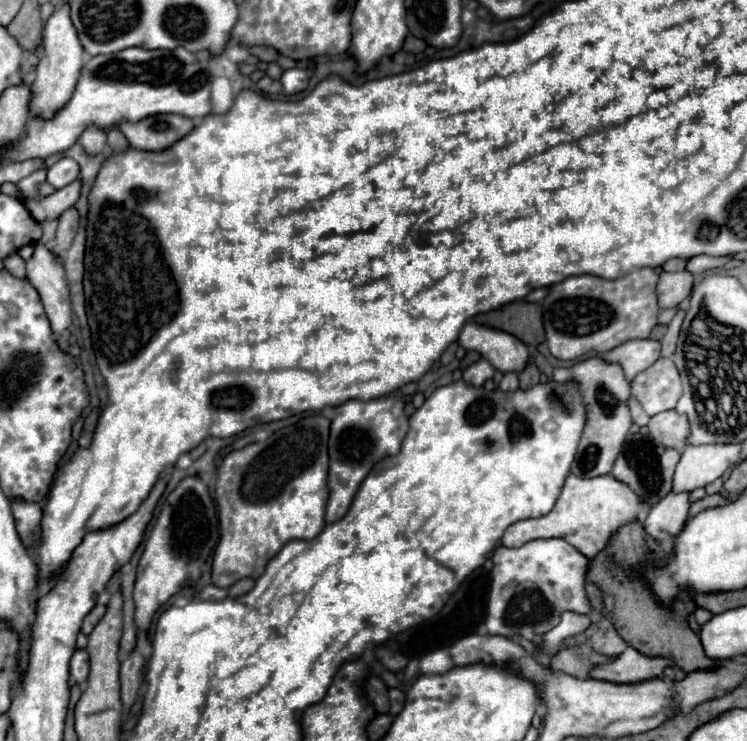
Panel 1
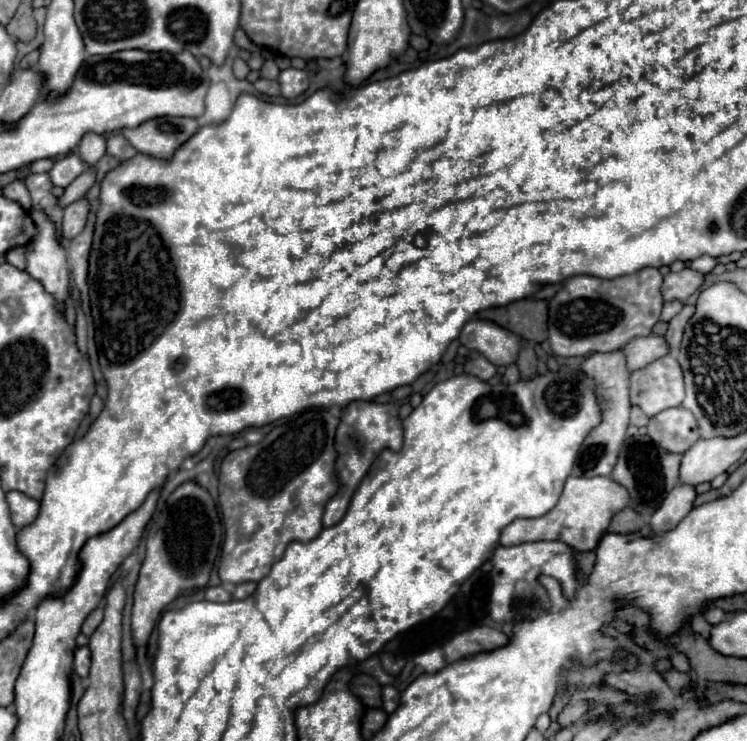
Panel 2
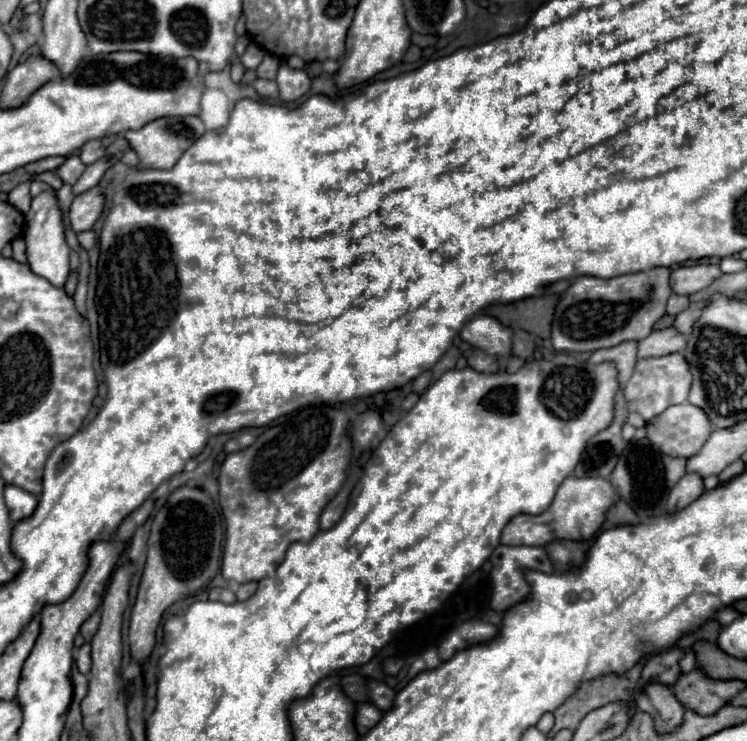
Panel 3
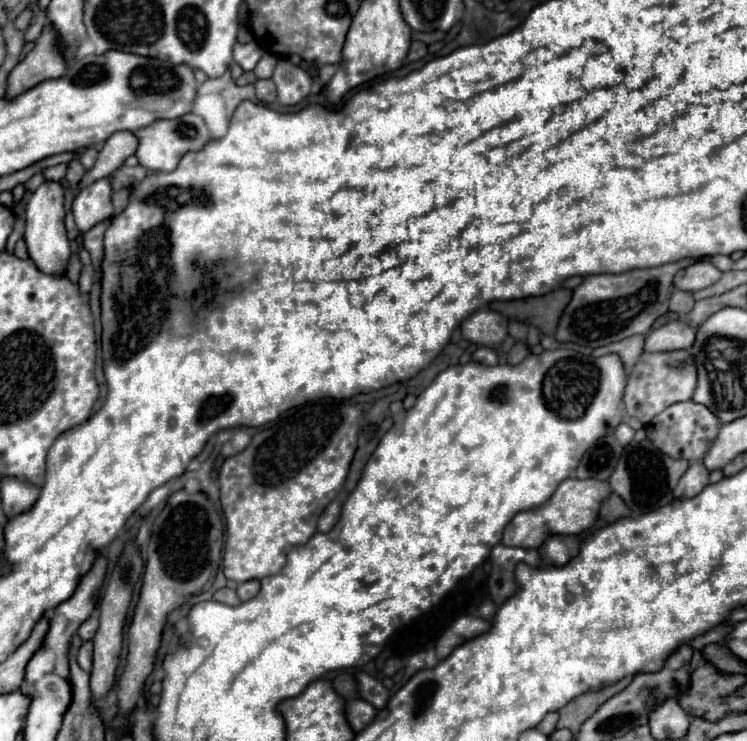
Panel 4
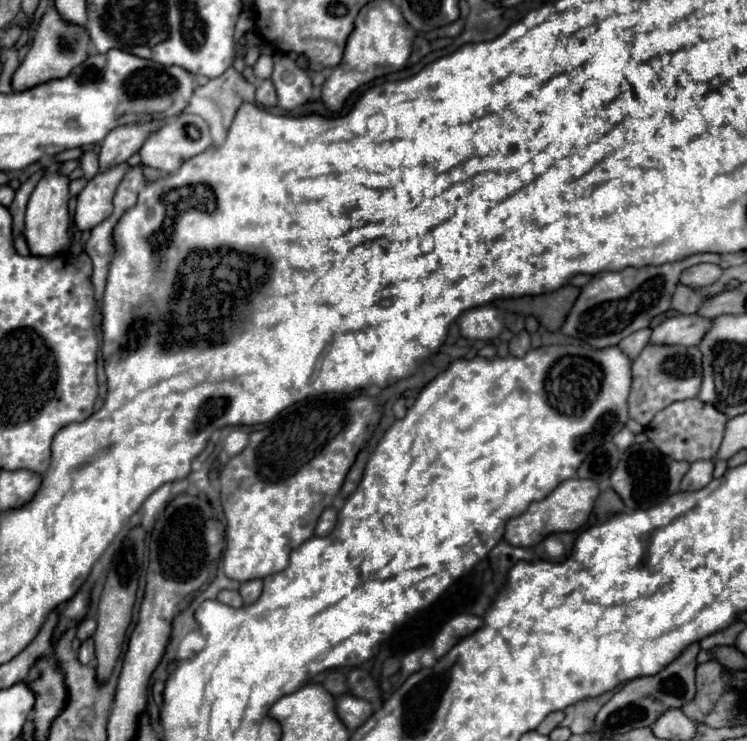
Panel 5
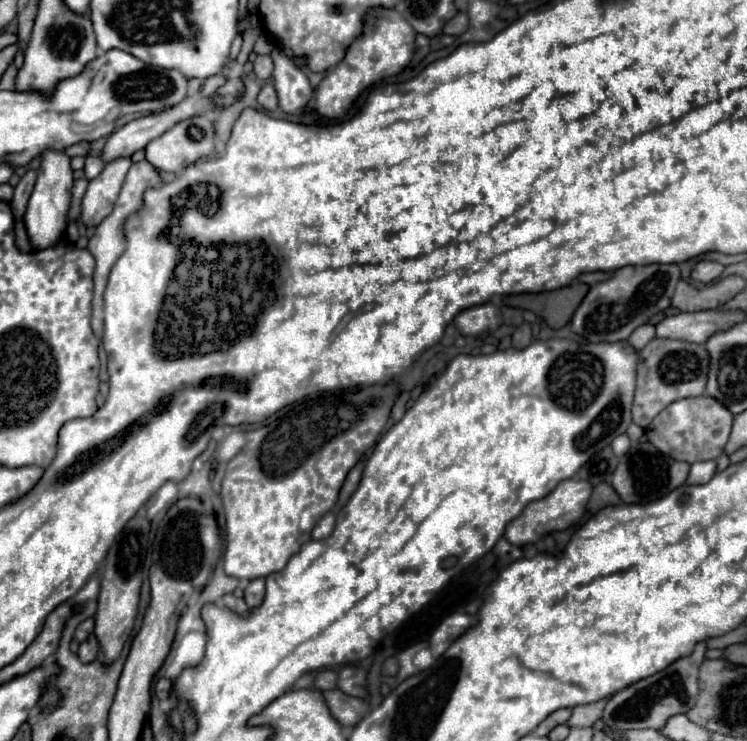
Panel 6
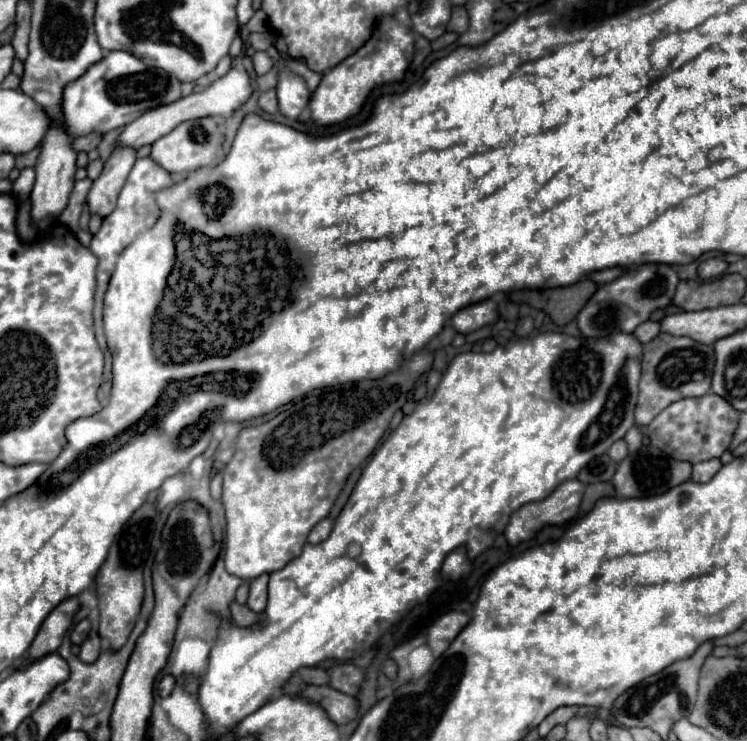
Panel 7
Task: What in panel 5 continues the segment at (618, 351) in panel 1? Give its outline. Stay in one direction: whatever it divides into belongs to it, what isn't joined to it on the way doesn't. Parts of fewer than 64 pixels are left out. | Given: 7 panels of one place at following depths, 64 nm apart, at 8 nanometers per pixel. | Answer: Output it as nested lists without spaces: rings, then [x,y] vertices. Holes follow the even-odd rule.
[[[678,314],[674,318],[664,320],[660,326],[652,330],[652,344],[684,344],[696,346],[704,338],[704,334],[712,328],[712,320],[704,316],[686,316]]]

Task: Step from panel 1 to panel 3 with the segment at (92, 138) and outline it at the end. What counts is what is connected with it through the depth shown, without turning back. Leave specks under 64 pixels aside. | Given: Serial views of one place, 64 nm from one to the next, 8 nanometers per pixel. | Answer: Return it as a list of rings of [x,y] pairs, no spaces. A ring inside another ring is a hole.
[[[90,140],[80,148],[80,160],[84,164],[94,164],[102,154],[104,154],[104,148],[98,140]]]

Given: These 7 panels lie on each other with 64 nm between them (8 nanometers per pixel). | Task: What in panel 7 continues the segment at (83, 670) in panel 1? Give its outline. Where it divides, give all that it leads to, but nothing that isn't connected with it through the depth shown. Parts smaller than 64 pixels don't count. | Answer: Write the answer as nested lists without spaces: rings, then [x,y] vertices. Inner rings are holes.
[[[92,628],[88,638],[84,640],[84,644],[80,648],[80,660],[92,664],[98,660],[98,656],[100,656],[100,636],[98,636],[98,630]]]

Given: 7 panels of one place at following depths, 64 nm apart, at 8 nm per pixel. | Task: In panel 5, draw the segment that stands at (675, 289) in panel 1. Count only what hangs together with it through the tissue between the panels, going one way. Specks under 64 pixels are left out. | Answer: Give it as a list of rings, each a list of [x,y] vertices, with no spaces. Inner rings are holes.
[[[696,264],[682,272],[680,282],[692,288],[700,288],[700,286],[714,284],[720,278],[720,274],[722,274],[722,268],[718,264]]]

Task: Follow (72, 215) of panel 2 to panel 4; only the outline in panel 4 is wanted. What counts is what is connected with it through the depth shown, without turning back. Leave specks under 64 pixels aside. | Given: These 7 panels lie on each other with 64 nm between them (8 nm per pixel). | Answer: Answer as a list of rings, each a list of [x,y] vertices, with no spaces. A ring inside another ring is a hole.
[[[100,178],[76,194],[72,204],[72,214],[80,232],[88,232],[98,222],[114,216],[110,196],[112,196],[110,178]]]

